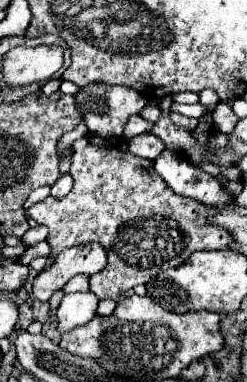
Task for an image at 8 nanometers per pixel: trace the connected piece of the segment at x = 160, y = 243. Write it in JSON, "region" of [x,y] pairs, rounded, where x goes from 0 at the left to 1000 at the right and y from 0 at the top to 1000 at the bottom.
{"region":[[[344,351],[304,366],[279,455],[304,471],[279,513],[227,521],[198,510],[174,529],[134,534],[109,565],[198,597],[190,634],[215,644],[215,670],[255,649],[360,634],[425,649],[441,686],[417,712],[368,728],[368,764],[393,780],[474,785],[538,749],[595,743],[644,712],[741,691],[798,654],[935,644],[927,607],[830,576],[846,545],[692,503],[619,445],[619,419],[530,403],[506,361],[449,361],[441,372],[385,351]]]}

